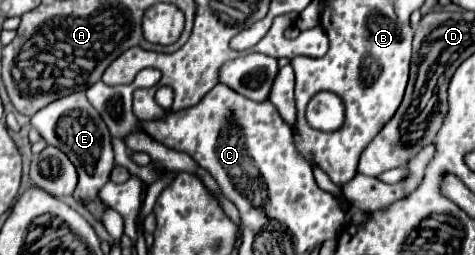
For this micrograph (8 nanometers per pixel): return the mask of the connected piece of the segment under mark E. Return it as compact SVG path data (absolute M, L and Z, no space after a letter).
M68 94L60 100L54 100L46 108L42 108L34 118L32 126L40 132L40 136L50 144L60 148L78 168L78 186L74 190L74 198L80 204L88 204L98 200L98 190L110 180L110 172L114 164L112 152L112 136L102 120L102 116L92 108L84 94Z

